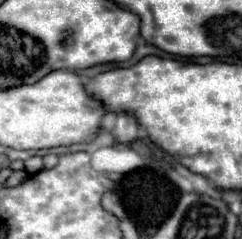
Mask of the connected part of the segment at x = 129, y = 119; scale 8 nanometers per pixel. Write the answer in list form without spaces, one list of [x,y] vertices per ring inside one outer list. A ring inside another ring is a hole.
[[[120,111],[116,115],[116,125],[112,129],[114,137],[120,141],[120,143],[132,143],[134,139],[138,139],[138,121],[132,113],[128,111]]]

